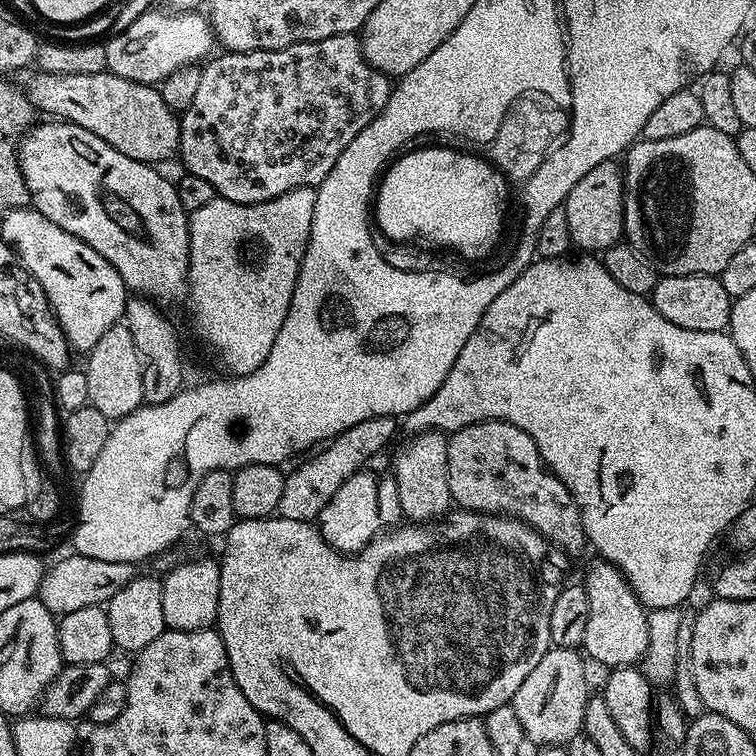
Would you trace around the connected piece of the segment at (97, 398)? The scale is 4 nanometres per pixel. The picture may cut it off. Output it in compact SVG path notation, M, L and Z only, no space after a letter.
M127 323L110 326L102 338L86 353L88 365L83 365L86 383L90 389L89 405L97 408L109 422L120 420L138 410L144 404L142 394L142 362L138 346L134 346L134 334L130 334Z

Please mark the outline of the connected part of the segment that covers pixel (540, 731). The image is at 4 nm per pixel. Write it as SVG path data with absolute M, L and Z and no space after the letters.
M553 646L546 654L542 654L542 662L538 662L538 666L534 666L530 674L526 674L526 682L522 682L522 686L518 686L518 690L512 695L512 709L522 721L522 730L531 743L533 740L536 746L564 746L581 735L586 702L590 695L588 672L584 669L584 662L586 663L585 657L577 649Z

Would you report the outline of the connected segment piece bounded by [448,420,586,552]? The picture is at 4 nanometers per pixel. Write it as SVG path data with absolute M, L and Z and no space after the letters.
M483 420L451 433L448 436L448 481L453 501L461 509L512 516L538 530L549 545L556 547L557 544L564 552L580 552L586 548L582 514L570 490L566 490L564 483L544 463L534 438L530 438L526 430L518 430L518 426L510 426L510 422Z

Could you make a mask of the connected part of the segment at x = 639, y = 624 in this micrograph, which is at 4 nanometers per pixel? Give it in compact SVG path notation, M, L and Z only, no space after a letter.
M601 556L594 558L582 577L587 598L590 599L590 621L586 622L583 651L589 659L592 657L608 668L639 663L649 646L647 609L616 564Z

